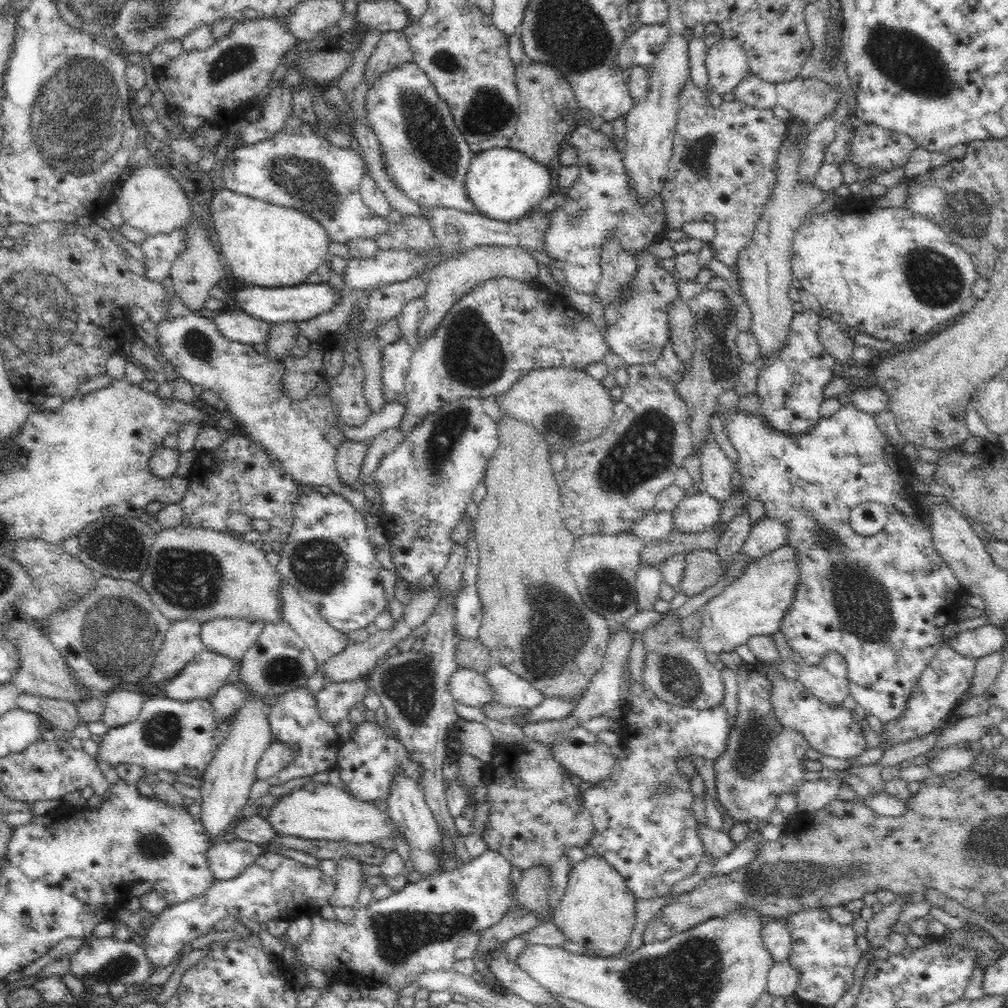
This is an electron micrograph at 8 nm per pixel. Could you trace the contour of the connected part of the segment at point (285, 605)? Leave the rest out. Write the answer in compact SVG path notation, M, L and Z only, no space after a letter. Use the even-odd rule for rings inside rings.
M285 578L280 584L280 615L303 639L314 655L319 668L335 654L342 652L348 643L348 635L338 633L320 617L316 607L304 600Z

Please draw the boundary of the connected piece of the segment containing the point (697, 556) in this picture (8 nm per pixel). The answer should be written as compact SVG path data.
M715 550L690 551L685 556L685 561L680 590L688 597L704 592L725 574L723 560Z

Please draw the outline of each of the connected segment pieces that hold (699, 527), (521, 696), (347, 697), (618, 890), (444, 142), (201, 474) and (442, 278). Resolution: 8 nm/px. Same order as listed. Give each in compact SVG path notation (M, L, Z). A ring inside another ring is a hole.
M705 489L696 494L686 495L676 508L672 511L674 527L682 532L702 532L711 530L720 520L720 505L713 496L710 496Z
M492 664L484 673L488 687L494 691L492 702L502 706L530 709L544 699L542 692L532 687L528 680L510 672L506 667Z
M358 678L350 682L326 682L315 694L320 717L336 729L340 742L351 740L349 715L356 704L362 704L370 690L368 679Z
M600 855L596 856L587 856L585 860L579 862L573 866L568 873L568 880L567 880L567 888L565 889L564 896L560 899L560 902L557 904L553 916L551 920L560 930L563 931L564 934L567 935L572 942L577 942L582 946L589 947L592 951L595 951L595 956L612 956L612 954L616 954L616 952L620 952L623 950L628 944L628 940L630 940L631 934L634 932L635 928L635 918L636 916L636 900L637 898L634 896L634 893L627 887L627 884L624 882L624 877L612 867L609 863L606 863L606 860L602 859Z
M414 61L378 77L367 90L365 107L371 129L380 141L385 172L388 172L398 188L404 191L410 200L422 209L437 207L443 210L476 213L474 203L464 193L464 180L473 153L452 121L450 107L442 102L428 75L424 74Z
M232 433L218 448L199 450L191 470L192 483L186 489L184 496L179 500L184 511L184 522L181 526L201 529L210 529L231 536L239 537L248 543L261 545L265 542L280 543L280 546L288 540L294 521L295 502L299 499L299 484L286 473L281 465L274 463L268 458L265 449L245 433ZM232 514L244 514L253 522L263 520L266 529L263 532L250 528L248 532L239 534L228 528L226 518Z
M499 245L480 246L466 252L466 254L456 256L452 260L439 263L430 272L429 282L423 297L426 311L422 314L422 322L418 323L420 341L424 340L428 334L432 334L432 330L440 324L444 316L450 311L450 308L462 296L468 295L468 292L478 284L497 277L507 277L516 281L537 282L539 264L528 250Z

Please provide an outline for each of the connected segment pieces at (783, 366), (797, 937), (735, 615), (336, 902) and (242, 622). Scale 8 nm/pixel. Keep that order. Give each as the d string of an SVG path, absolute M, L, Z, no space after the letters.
M804 310L800 314L795 314L792 320L791 327L789 328L788 340L784 345L784 348L781 348L775 355L771 356L771 359L766 360L762 365L758 378L758 386L756 388L756 396L762 400L762 411L759 412L759 415L765 420L768 424L771 424L776 430L780 432L785 432L786 434L804 434L810 430L810 427L816 426L818 421L821 419L820 416L820 404L825 399L823 395L824 388L830 383L830 380L833 380L839 374L839 363L834 360L834 357L829 352L824 350L823 344L818 340L818 329L819 321L821 318L817 314L813 314L812 310Z
M826 909L798 911L783 918L793 938L793 947L787 958L801 981L796 987L800 1001L834 1007L843 995L852 988L852 973L863 956L856 945L856 934L852 925L842 926L832 920Z
M784 544L766 556L744 565L742 573L732 584L696 611L703 622L697 635L699 645L706 652L720 654L721 652L730 652L740 644L746 644L746 640L750 636L770 636L778 632L784 616L792 606L799 578L799 556L797 556L797 550L789 544Z
M342 858L337 861L338 868L334 876L334 892L329 896L329 904L333 907L358 907L358 896L362 886L361 864L354 858Z
M215 618L201 623L201 639L206 648L236 662L255 645L265 624L247 618Z

